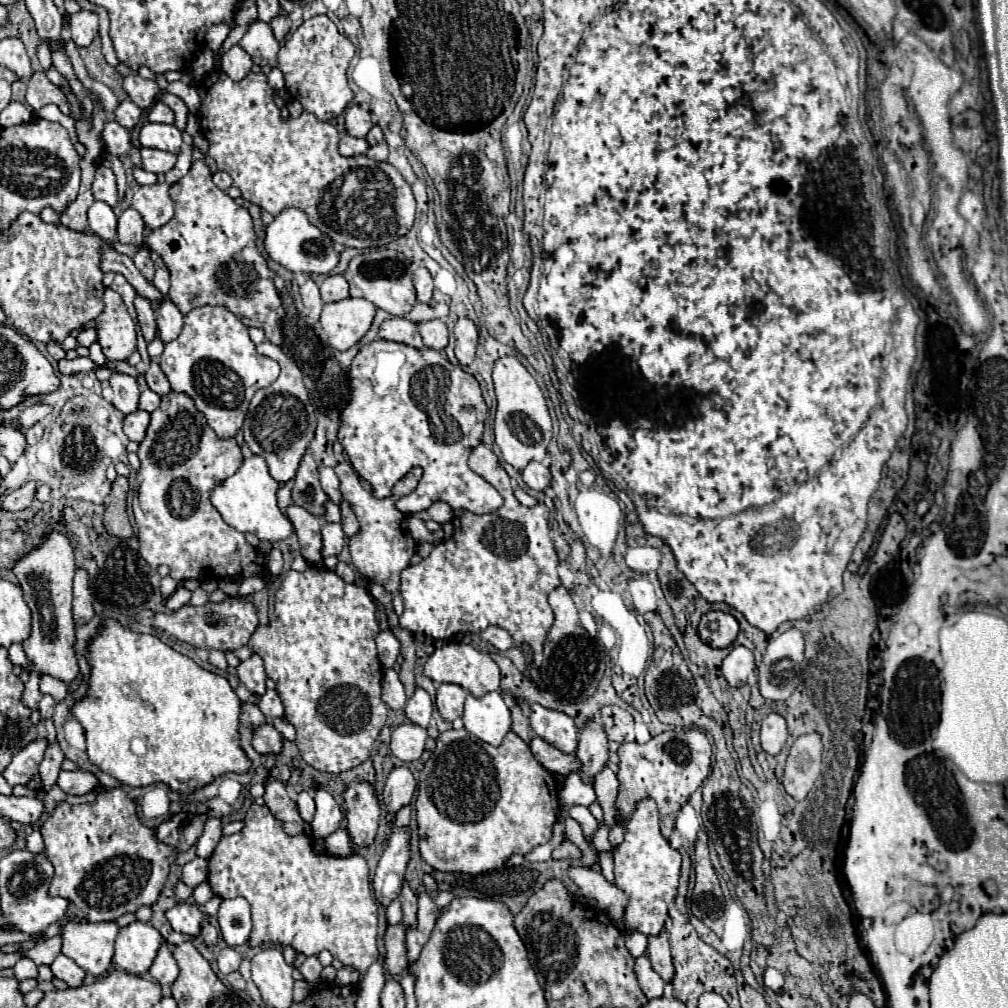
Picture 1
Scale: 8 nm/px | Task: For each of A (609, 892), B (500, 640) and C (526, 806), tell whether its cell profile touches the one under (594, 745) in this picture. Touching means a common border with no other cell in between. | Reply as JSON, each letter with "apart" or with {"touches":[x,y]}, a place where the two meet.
{"A":"apart","B":"apart","C":"apart"}

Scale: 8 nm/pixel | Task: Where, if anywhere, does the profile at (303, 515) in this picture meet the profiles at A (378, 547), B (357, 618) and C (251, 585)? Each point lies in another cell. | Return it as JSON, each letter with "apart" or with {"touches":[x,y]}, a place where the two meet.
{"A":"apart","B":{"touches":[315,565]},"C":"apart"}

